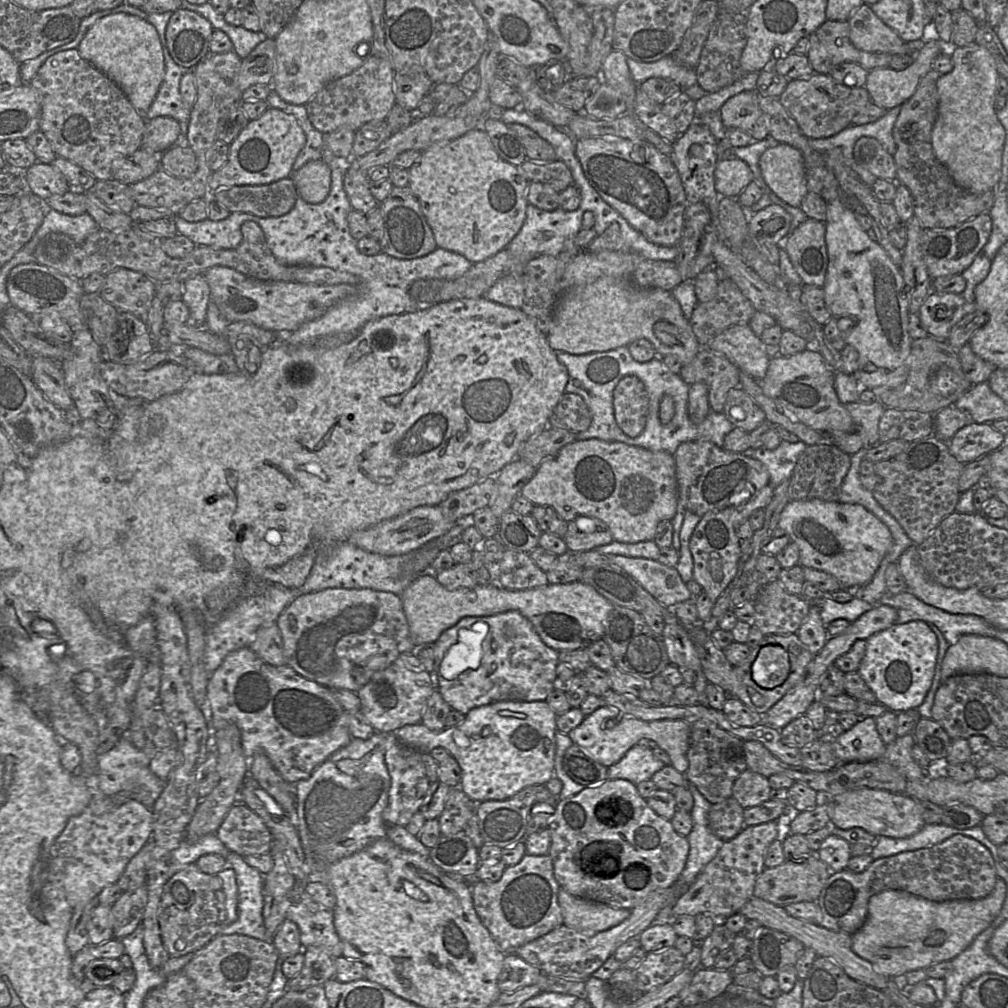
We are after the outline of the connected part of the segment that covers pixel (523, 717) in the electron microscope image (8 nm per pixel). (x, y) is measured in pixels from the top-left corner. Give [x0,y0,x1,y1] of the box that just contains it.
[394,701,557,802]

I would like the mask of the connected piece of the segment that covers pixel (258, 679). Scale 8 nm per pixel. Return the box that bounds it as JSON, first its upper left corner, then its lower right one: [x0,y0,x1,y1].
[207,647,352,784]

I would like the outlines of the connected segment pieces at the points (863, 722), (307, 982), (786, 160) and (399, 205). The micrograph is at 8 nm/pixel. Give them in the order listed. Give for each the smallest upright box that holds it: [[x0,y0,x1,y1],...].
[[831,717,886,763],[287,946,335,991],[759,143,809,207],[379,186,437,259]]

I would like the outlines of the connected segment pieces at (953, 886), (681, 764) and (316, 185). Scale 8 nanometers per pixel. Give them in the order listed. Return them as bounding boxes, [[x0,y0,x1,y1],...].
[[817,835,997,935],[568,705,691,774],[290,160,331,203]]

